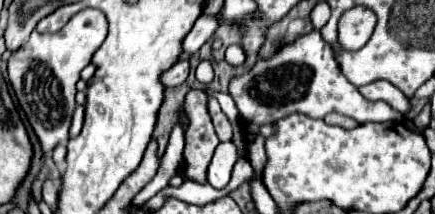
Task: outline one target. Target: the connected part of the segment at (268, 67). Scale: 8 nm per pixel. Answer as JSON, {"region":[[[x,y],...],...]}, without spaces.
{"region":[[[319,31],[299,37],[295,43],[279,49],[271,59],[259,59],[253,69],[247,69],[241,77],[235,77],[229,85],[231,97],[247,123],[247,157],[255,171],[263,171],[265,139],[257,135],[259,125],[271,125],[289,113],[303,113],[315,119],[323,119],[327,113],[335,111],[353,117],[357,123],[365,121],[401,121],[403,115],[391,109],[383,101],[367,101],[363,95],[341,75],[335,49],[325,43]]]}

